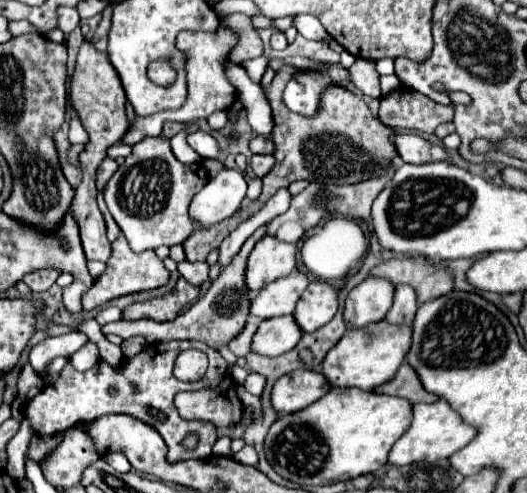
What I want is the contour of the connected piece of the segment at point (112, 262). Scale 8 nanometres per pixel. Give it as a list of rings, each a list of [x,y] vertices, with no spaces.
[[[123,235],[115,243],[111,243],[111,247],[113,247],[113,253],[109,257],[107,271],[99,279],[95,279],[93,287],[87,293],[83,293],[83,309],[85,311],[91,311],[99,305],[105,305],[113,297],[149,291],[149,289],[157,289],[157,287],[163,287],[169,283],[169,271],[163,267],[163,261],[155,255],[155,251],[135,253],[135,251],[131,251],[131,247]]]

